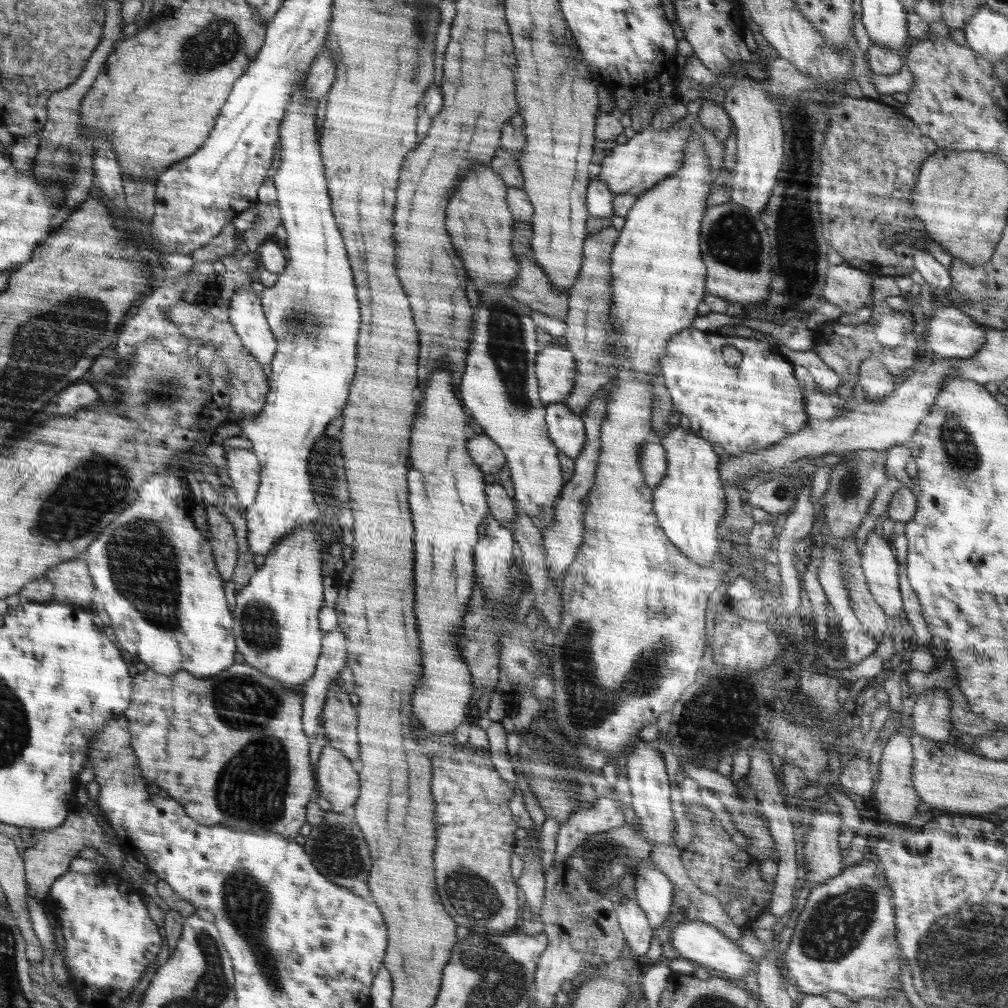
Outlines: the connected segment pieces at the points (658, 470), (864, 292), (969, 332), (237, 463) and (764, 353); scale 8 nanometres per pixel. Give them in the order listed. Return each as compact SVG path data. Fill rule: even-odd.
M650 440L642 445L639 464L646 486L654 489L667 475L665 450L659 441Z
M845 263L830 264L823 291L826 301L840 307L842 313L852 314L864 309L871 295L872 275Z
M955 307L932 308L930 318L919 317L912 319L910 323L921 322L924 328L928 328L928 346L932 348L937 358L972 358L978 354L978 351L986 342L986 331L982 325L972 320L962 310Z
M234 448L226 450L226 453L228 474L240 501L236 508L238 512L244 513L244 508L252 506L261 486L260 461L251 448Z
M690 327L670 337L665 350L660 368L674 410L688 417L690 431L708 442L718 442L728 456L772 447L800 431L810 419L805 410L801 386L794 378L794 365L786 360L786 356L778 347L772 347L767 340L722 335ZM724 346L734 346L742 354L738 366L729 366L724 361Z

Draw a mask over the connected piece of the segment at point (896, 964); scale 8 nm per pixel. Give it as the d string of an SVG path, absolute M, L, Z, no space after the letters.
M872 855L811 890L804 910L793 928L789 948L781 955L786 963L785 974L797 986L799 992L807 995L841 992L850 1000L857 1001L864 997L883 999L892 991L902 991L899 976L902 964L900 956L903 952L896 938L891 894L883 868Z

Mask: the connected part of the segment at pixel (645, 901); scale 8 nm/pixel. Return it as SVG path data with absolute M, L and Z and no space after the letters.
M641 864L634 876L634 898L646 913L650 926L661 928L666 924L673 902L673 882L654 865Z

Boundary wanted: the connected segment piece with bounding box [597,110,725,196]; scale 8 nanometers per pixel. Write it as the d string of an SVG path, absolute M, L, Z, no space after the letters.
M693 110L668 130L647 128L642 132L637 132L626 143L616 145L612 154L602 161L597 178L605 182L613 195L630 192L639 196L681 167L686 143L692 135L698 135L701 138L712 166L711 180L715 180L724 168L724 142L718 140L713 132L701 125Z

